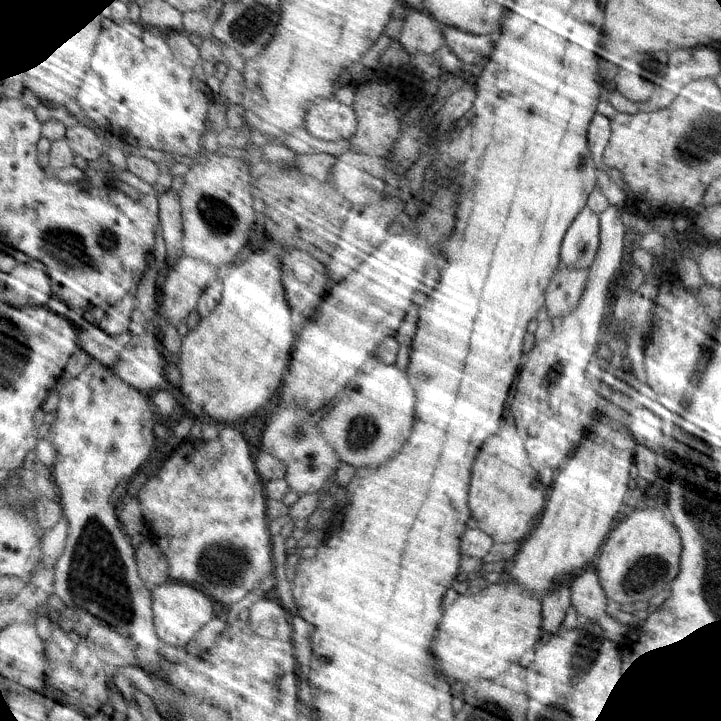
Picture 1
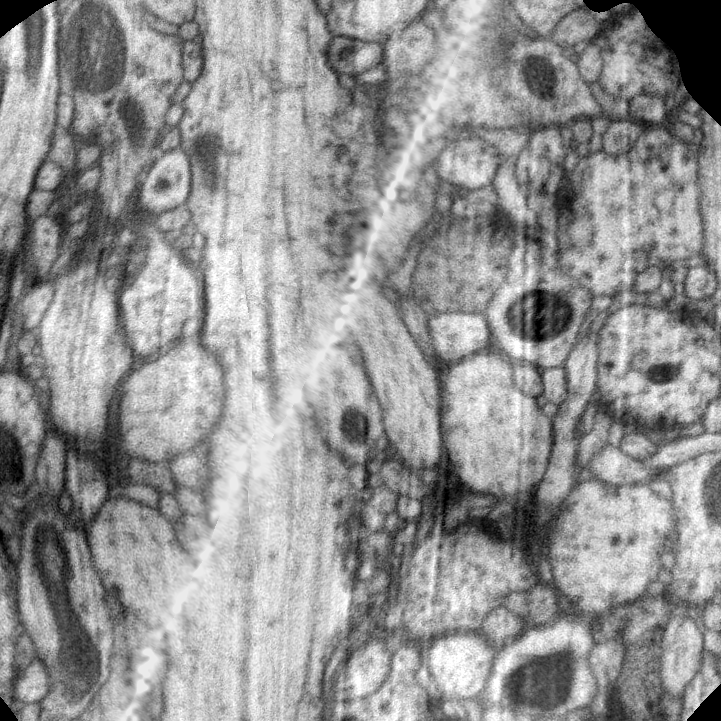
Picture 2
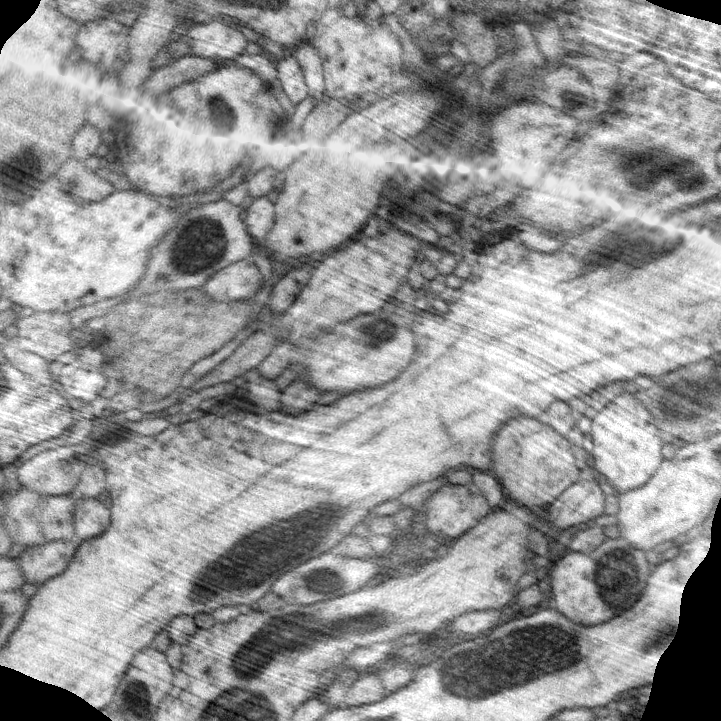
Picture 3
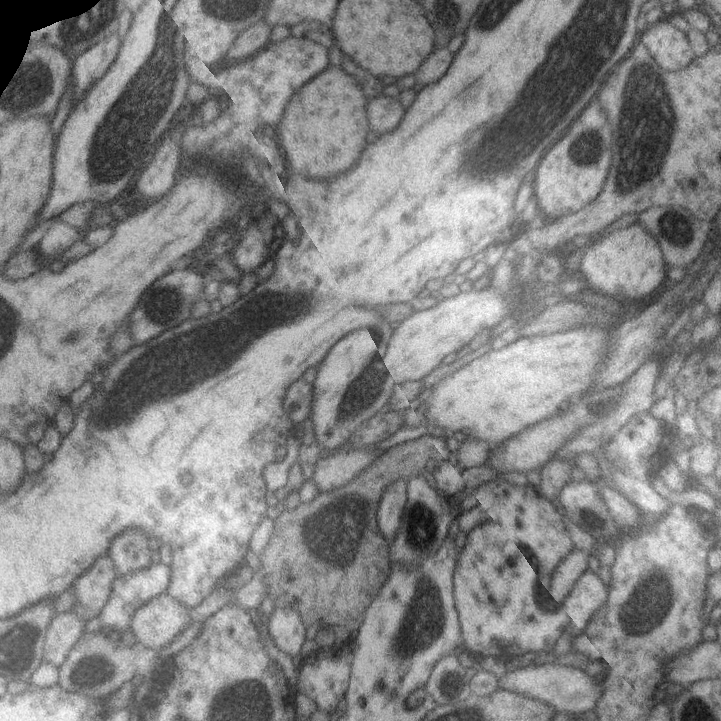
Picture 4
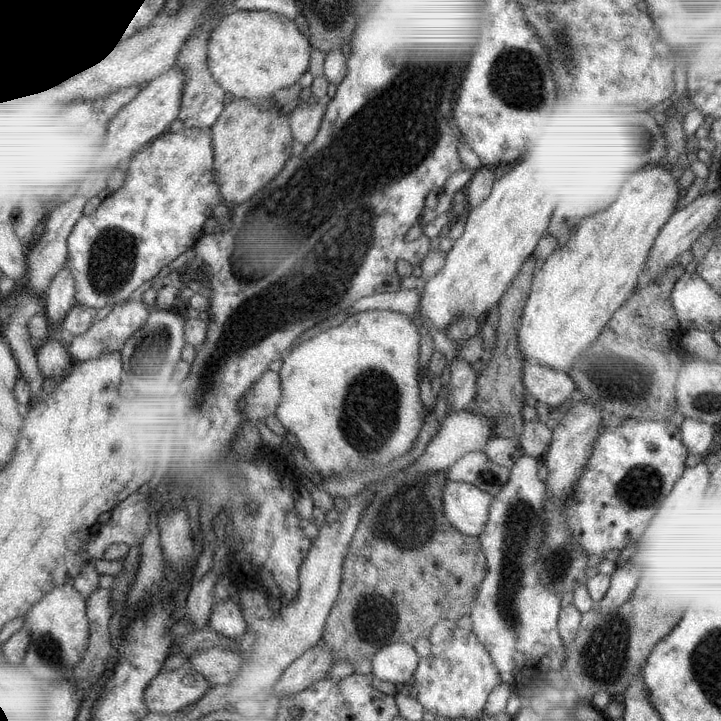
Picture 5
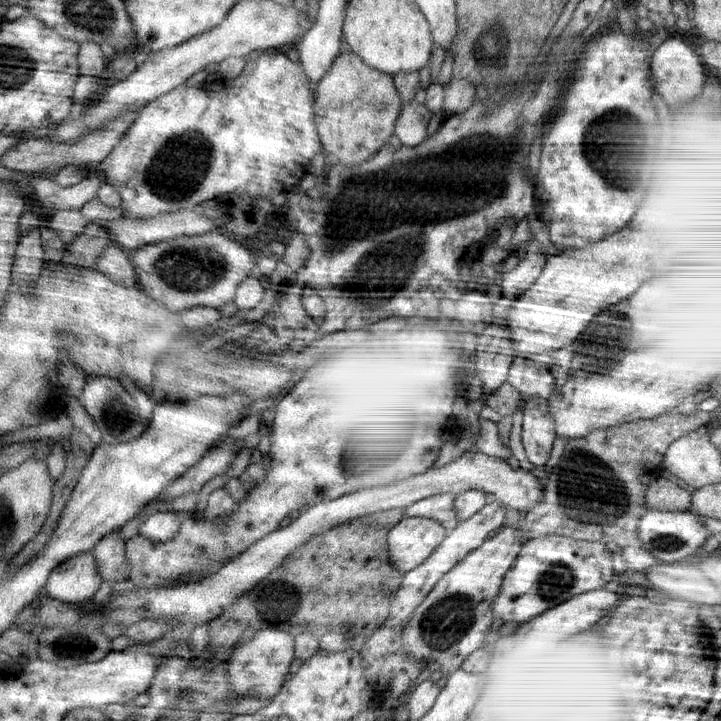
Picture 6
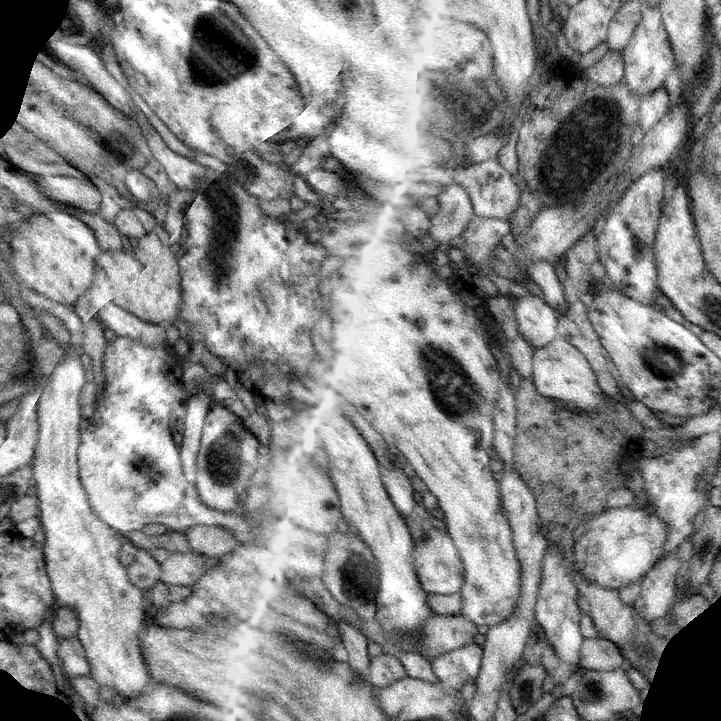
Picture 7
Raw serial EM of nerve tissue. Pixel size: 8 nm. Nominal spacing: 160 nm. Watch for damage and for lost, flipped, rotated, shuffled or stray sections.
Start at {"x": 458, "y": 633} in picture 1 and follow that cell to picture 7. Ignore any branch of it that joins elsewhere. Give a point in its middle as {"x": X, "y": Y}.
{"x": 60, "y": 257}

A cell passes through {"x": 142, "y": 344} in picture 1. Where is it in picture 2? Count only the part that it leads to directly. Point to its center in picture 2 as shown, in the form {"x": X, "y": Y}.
{"x": 610, "y": 464}

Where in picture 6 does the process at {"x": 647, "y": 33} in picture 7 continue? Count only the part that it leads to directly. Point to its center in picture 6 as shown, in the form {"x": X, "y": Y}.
{"x": 672, "y": 537}

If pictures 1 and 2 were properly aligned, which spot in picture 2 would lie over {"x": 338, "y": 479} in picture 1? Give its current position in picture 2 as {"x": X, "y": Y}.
{"x": 355, "y": 494}

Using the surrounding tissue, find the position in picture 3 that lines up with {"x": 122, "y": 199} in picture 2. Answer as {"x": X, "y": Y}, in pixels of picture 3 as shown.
{"x": 344, "y": 617}

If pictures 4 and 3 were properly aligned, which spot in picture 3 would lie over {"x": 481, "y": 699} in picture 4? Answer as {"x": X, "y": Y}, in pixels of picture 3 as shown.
{"x": 72, "y": 139}

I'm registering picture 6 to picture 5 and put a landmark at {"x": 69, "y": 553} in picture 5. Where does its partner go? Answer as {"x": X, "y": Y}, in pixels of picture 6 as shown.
{"x": 40, "y": 401}

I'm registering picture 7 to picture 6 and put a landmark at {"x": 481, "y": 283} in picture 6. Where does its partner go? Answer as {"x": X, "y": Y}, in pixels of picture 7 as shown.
{"x": 320, "y": 217}

